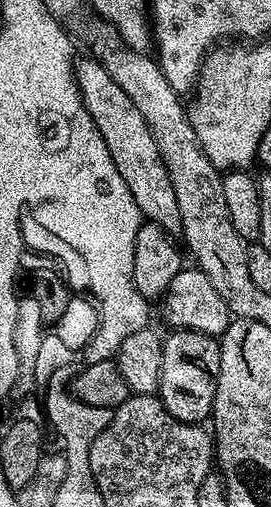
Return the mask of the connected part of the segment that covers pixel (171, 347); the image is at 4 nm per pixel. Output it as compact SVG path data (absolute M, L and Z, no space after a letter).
M175 330L163 342L161 358L161 382L159 383L159 401L177 418L186 424L204 423L213 410L217 394L217 378L221 366L219 340L193 330Z

